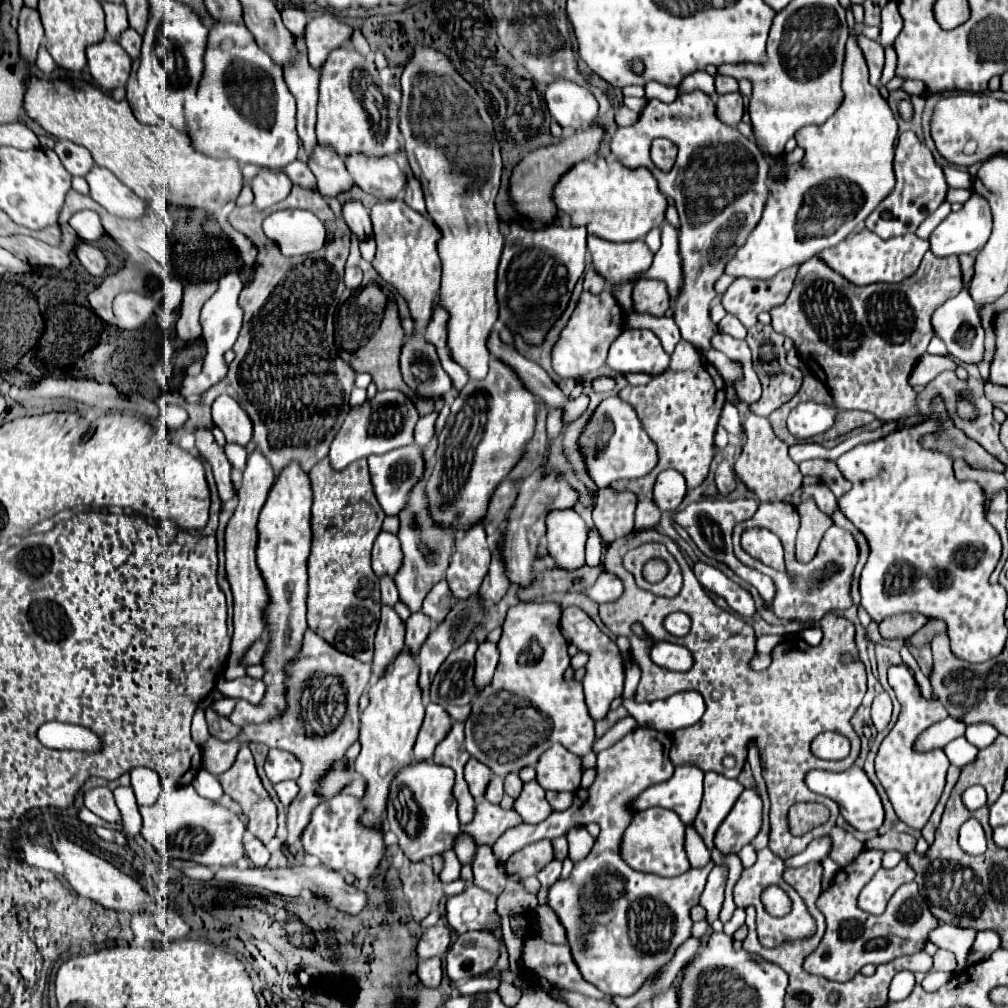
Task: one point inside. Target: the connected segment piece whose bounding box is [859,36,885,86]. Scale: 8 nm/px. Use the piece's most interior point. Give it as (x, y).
(873, 51)

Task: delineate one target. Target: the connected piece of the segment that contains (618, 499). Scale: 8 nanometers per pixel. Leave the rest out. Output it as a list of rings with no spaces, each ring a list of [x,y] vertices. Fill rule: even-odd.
[[[613,488],[599,490],[593,510],[595,528],[607,542],[613,542],[633,530],[633,514],[637,496],[633,492],[617,492]]]

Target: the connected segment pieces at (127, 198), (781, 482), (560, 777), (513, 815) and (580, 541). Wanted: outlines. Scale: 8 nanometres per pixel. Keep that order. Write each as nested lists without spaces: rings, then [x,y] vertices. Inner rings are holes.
[[[93,166],[85,180],[91,188],[91,198],[97,204],[101,204],[109,214],[121,218],[141,218],[145,214],[145,200],[141,200],[137,194],[125,188],[125,184],[119,182],[113,172]]]
[[[733,388],[727,390],[727,400],[733,402],[739,408],[739,412],[743,412],[747,416],[745,422],[743,422],[747,444],[743,446],[743,452],[735,460],[737,478],[743,480],[751,490],[755,490],[759,502],[775,502],[775,500],[783,500],[785,496],[793,494],[801,486],[803,476],[799,472],[799,466],[791,460],[791,456],[787,452],[789,446],[775,436],[767,418],[749,414],[749,408],[743,402],[737,402],[737,398],[733,394]]]
[[[553,746],[549,748],[543,756],[541,762],[537,762],[537,782],[545,790],[555,790],[555,792],[575,792],[581,782],[583,774],[583,764],[581,758],[565,750],[563,746]]]
[[[479,800],[475,804],[475,816],[469,824],[461,826],[461,832],[473,838],[475,846],[493,846],[499,836],[507,830],[523,824],[521,816],[515,810],[503,810],[501,806],[491,804],[489,800]]]
[[[553,510],[547,518],[547,552],[563,572],[585,566],[585,542],[589,528],[575,510]]]

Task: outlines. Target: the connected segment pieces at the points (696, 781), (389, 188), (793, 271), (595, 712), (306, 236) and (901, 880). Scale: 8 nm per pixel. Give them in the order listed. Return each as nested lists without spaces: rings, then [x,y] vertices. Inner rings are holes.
[[[679,766],[675,774],[661,784],[649,786],[633,802],[633,812],[643,812],[653,806],[661,806],[679,814],[685,826],[695,820],[703,798],[703,772],[697,766]]]
[[[355,152],[345,158],[345,166],[353,182],[363,192],[377,196],[379,200],[393,200],[401,196],[401,190],[407,182],[395,156],[373,158],[365,156],[363,152]]]
[[[791,266],[789,270],[781,270],[771,280],[751,280],[751,278],[735,278],[723,294],[721,304],[729,314],[735,314],[745,328],[757,324],[757,316],[761,312],[769,312],[775,306],[781,306],[795,282],[799,266]]]
[[[567,608],[561,616],[561,634],[565,634],[565,640],[575,644],[579,650],[583,652],[589,652],[589,662],[587,662],[587,674],[583,678],[583,688],[585,688],[585,702],[587,702],[587,708],[589,708],[589,716],[597,722],[597,720],[603,720],[609,712],[609,706],[611,702],[623,694],[623,680],[625,680],[625,670],[623,670],[623,658],[621,658],[621,652],[617,648],[617,644],[607,638],[599,628],[597,624],[581,610],[581,608]]]
[[[279,210],[279,212],[265,218],[263,230],[271,240],[275,240],[279,244],[279,248],[285,256],[309,254],[309,252],[319,250],[325,244],[325,226],[323,226],[323,222],[315,214],[305,212],[305,210]]]
[[[901,860],[891,870],[881,868],[860,892],[858,906],[862,910],[867,910],[869,914],[883,914],[895,890],[911,880],[915,880],[915,872],[905,860]]]

